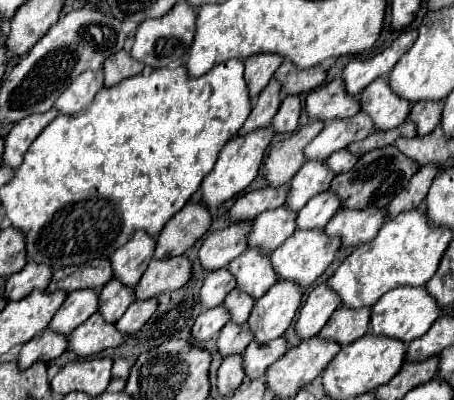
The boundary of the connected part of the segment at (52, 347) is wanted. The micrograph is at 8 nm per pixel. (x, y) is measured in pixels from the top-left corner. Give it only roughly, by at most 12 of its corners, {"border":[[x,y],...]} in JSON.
{"border":[[45,329],[23,345],[17,363],[29,369],[67,349],[67,335]]}

